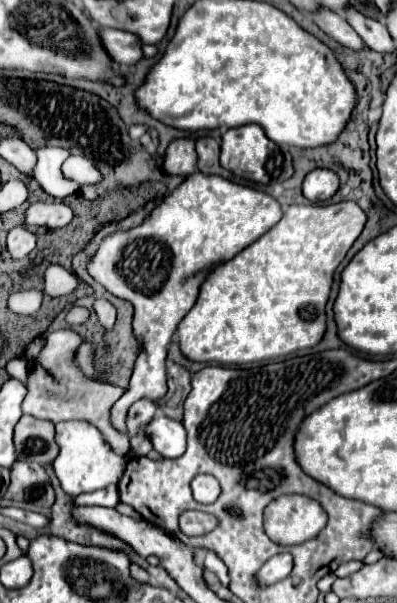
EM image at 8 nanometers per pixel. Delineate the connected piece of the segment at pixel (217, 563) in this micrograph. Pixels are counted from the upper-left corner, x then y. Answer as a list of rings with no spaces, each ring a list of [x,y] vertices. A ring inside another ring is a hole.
[[[205,550],[207,554],[205,554],[205,570],[211,570],[211,572],[215,572],[217,574],[217,578],[221,580],[221,584],[229,584],[229,576],[227,576],[227,566],[225,566],[225,562],[215,554],[215,552],[211,552],[211,550]]]

